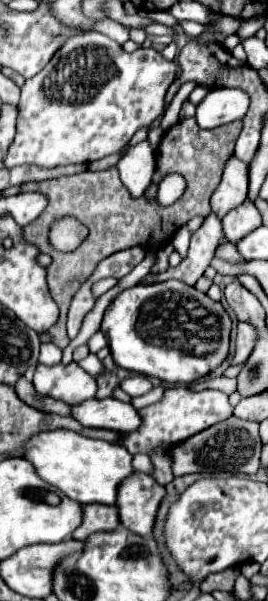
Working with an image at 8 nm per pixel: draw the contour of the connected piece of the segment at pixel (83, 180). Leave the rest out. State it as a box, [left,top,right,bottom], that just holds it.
[20,117,242,349]

